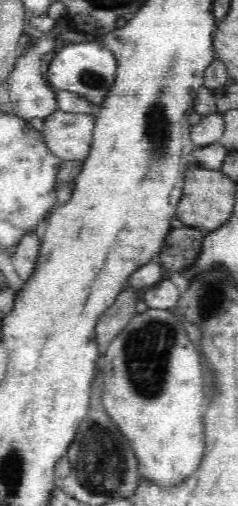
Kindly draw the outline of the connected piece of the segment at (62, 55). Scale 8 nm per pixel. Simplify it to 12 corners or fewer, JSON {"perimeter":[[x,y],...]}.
{"perimeter":[[59,46],[45,64],[53,89],[96,106],[114,84],[114,53]]}

